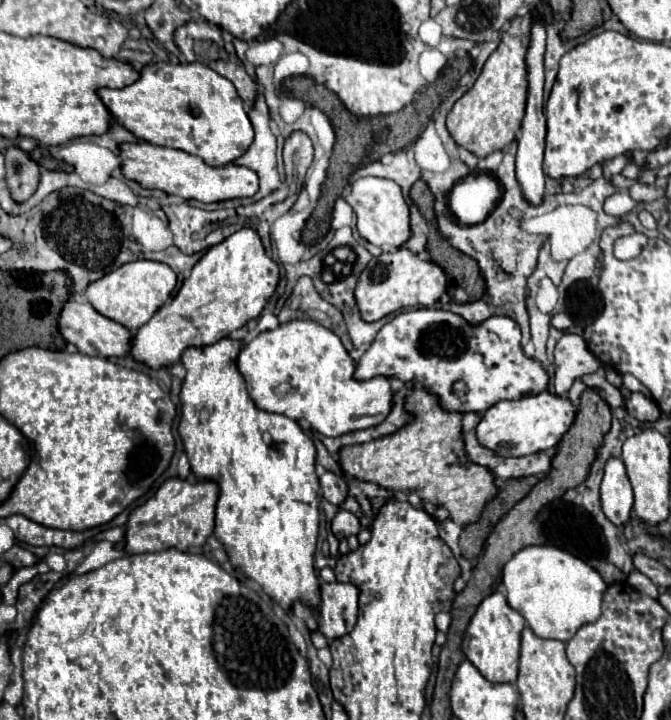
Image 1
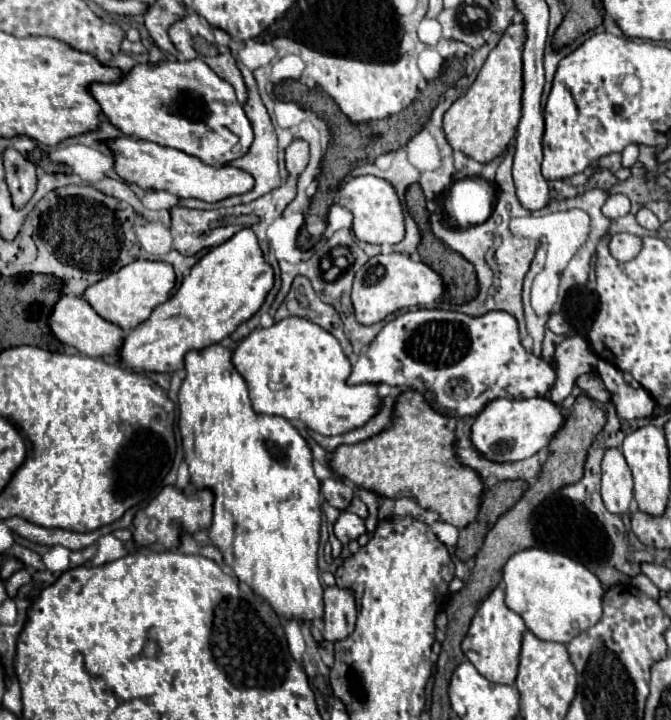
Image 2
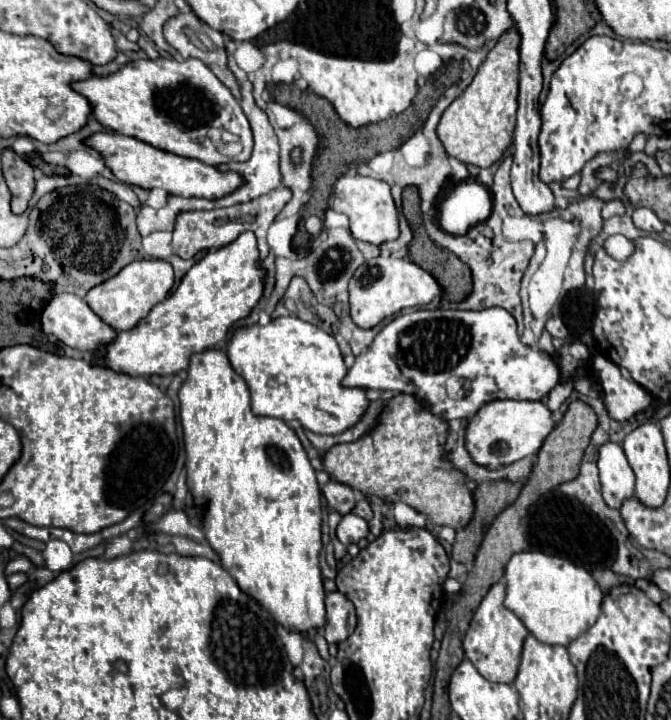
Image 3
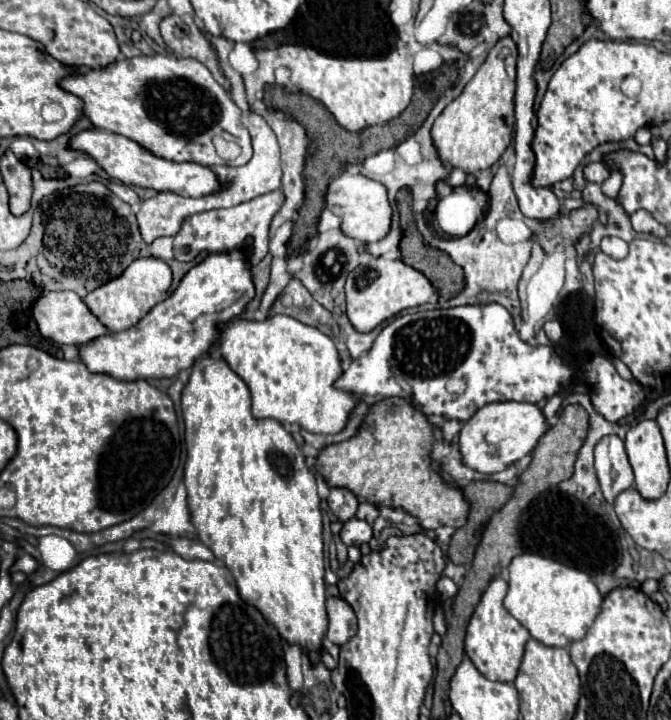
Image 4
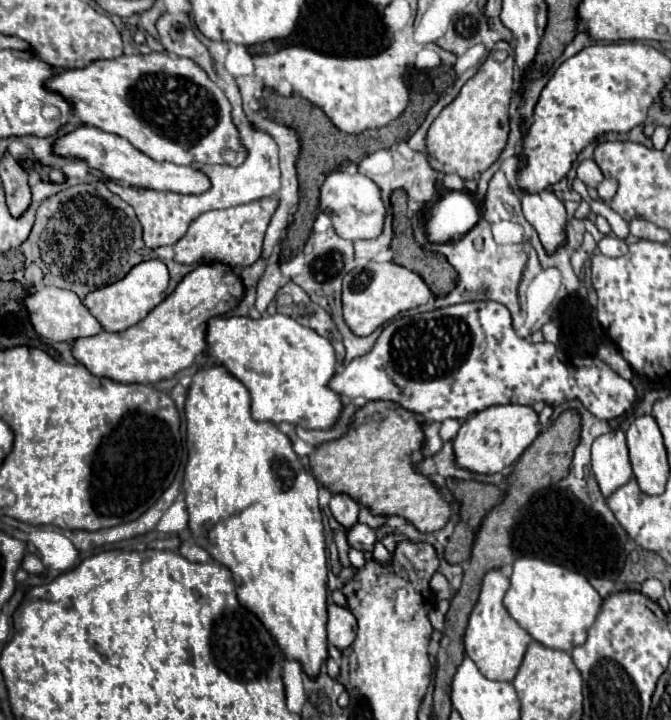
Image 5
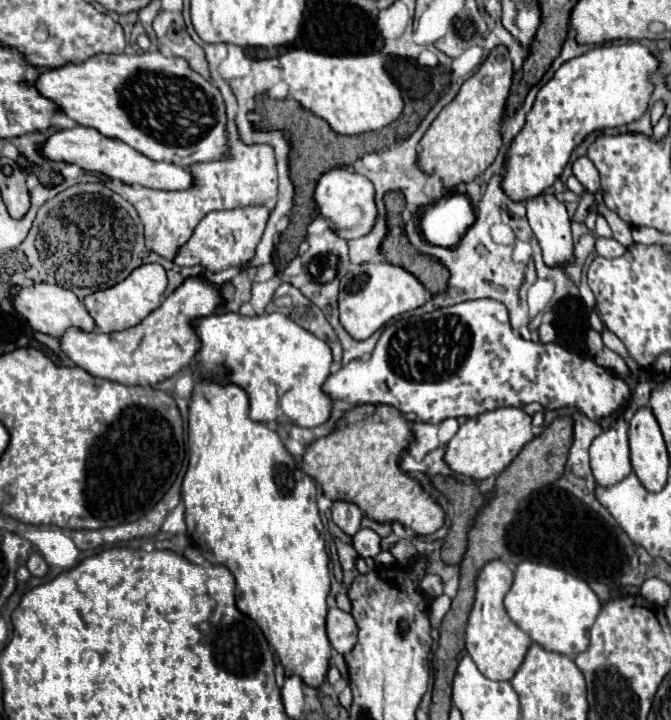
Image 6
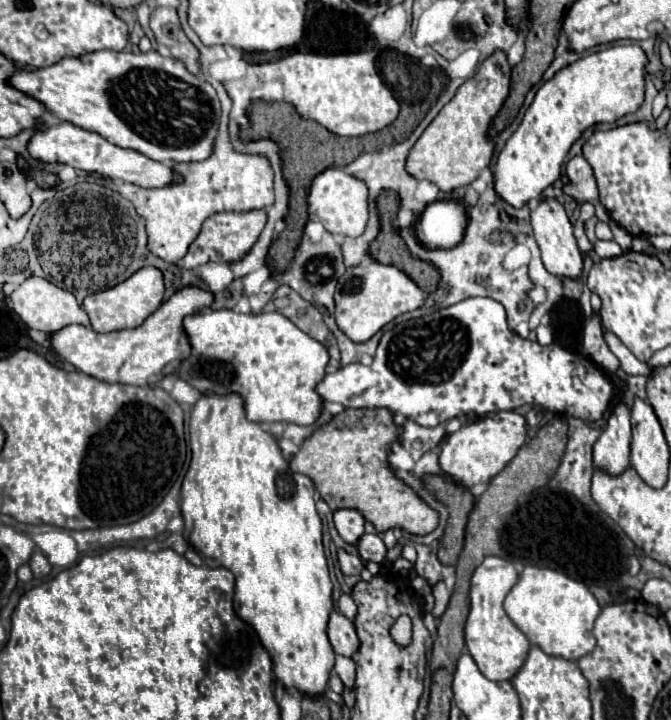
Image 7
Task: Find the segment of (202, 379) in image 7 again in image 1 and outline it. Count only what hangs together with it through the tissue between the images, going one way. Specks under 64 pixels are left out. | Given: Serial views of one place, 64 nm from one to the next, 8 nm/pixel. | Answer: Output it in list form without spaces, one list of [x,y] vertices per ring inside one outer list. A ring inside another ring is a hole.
[[[292,320],[280,324],[276,330],[262,332],[252,342],[248,342],[238,354],[238,370],[246,380],[248,394],[260,410],[284,414],[288,418],[306,418],[314,430],[324,436],[344,436],[348,432],[366,430],[384,422],[384,416],[392,410],[394,390],[390,378],[376,376],[372,380],[356,380],[356,362],[350,358],[342,340],[314,320]]]

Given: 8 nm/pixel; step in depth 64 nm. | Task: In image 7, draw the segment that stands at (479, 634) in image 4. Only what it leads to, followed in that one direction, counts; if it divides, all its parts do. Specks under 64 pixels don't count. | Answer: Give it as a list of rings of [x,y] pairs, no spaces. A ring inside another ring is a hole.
[[[498,556],[484,558],[484,562],[472,574],[470,614],[466,620],[464,638],[470,656],[488,680],[512,680],[512,676],[520,670],[530,650],[528,638],[516,628],[516,624],[508,618],[508,614],[502,608],[502,602],[510,588],[516,584],[516,580],[516,566]]]

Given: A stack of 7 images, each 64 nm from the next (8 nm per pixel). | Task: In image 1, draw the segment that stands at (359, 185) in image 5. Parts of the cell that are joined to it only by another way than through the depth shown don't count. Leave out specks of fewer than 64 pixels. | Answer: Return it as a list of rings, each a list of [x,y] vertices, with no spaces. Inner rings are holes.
[[[360,178],[352,182],[352,192],[346,196],[348,204],[356,212],[356,226],[358,232],[374,246],[402,246],[412,238],[412,226],[410,226],[410,208],[402,196],[400,186],[394,180],[386,178]]]

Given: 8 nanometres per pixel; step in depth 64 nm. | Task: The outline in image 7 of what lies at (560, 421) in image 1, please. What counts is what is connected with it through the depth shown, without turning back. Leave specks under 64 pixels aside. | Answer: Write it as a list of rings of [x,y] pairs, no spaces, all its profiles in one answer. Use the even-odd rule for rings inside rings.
[[[514,410],[490,412],[464,424],[442,444],[440,466],[446,474],[450,474],[468,488],[478,482],[488,482],[498,472],[502,472],[502,468],[516,456],[520,446],[526,442],[526,436],[528,436],[528,422],[522,414]]]

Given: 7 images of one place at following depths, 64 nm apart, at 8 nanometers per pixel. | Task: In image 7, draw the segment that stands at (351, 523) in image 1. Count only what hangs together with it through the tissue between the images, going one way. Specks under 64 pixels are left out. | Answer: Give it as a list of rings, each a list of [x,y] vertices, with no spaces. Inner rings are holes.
[[[364,534],[360,536],[360,544],[356,544],[356,550],[364,562],[376,562],[382,564],[386,556],[386,546],[380,540],[378,534]]]

